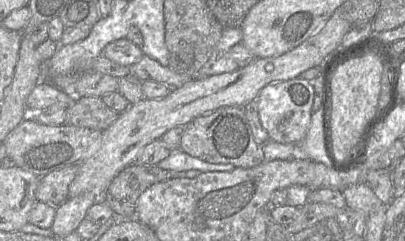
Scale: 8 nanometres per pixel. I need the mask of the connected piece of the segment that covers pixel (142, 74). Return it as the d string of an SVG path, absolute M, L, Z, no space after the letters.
M143 55L139 62L130 67L130 72L141 82L154 81L171 89L180 88L192 80L186 75L174 72L168 66L162 66L159 62L146 55Z

